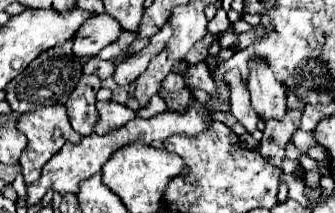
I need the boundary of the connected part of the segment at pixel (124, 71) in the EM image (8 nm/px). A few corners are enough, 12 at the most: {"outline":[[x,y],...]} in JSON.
{"outline":[[168,24],[150,38],[138,56],[118,64],[114,82],[132,84],[158,48],[168,42]]}

